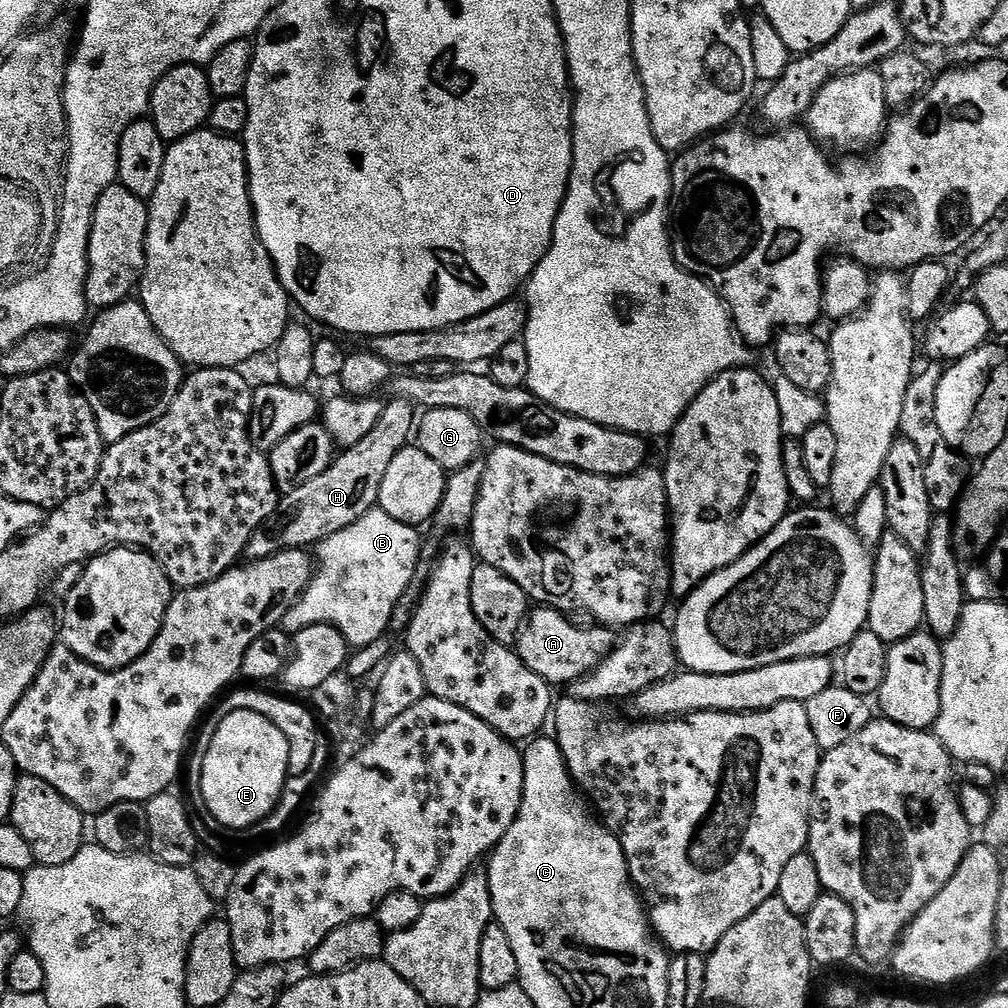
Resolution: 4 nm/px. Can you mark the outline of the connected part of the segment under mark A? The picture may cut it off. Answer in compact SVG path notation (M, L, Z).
M536 606L528 613L520 635L516 637L514 651L550 686L567 686L573 681L592 672L606 654L616 647L617 633L608 626L592 626L596 628L579 628L571 624L569 617L558 608Z

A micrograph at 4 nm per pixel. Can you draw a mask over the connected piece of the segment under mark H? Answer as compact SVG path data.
M389 399L382 410L382 418L378 418L374 430L370 430L362 442L343 449L333 459L332 465L322 470L318 478L310 478L306 486L298 486L294 491L281 495L275 514L266 518L266 522L262 522L262 526L250 534L243 559L261 560L288 548L308 550L330 538L330 534L338 534L338 530L346 530L346 526L358 522L358 518L377 507L382 478L386 478L386 470L396 455L409 447L417 423L418 412L413 404L405 400Z

